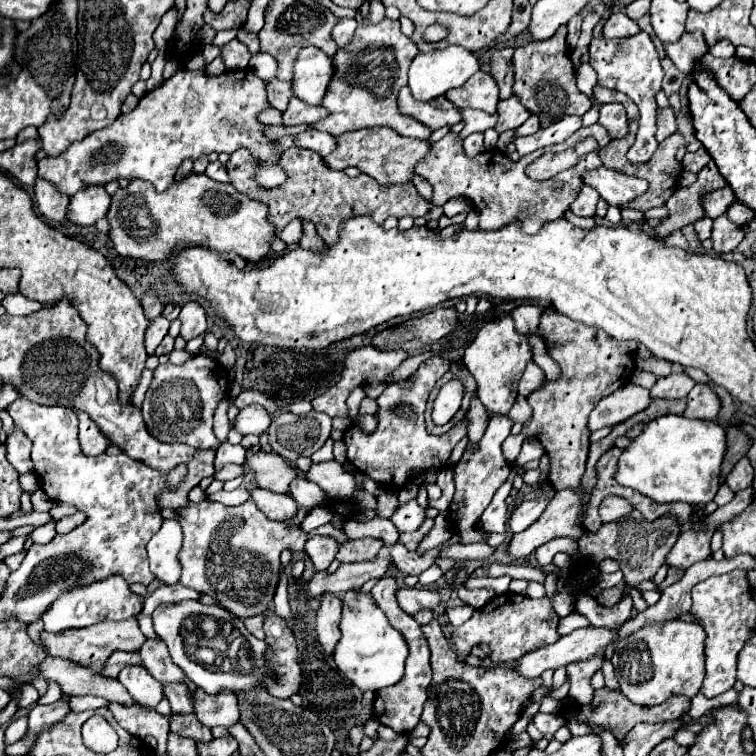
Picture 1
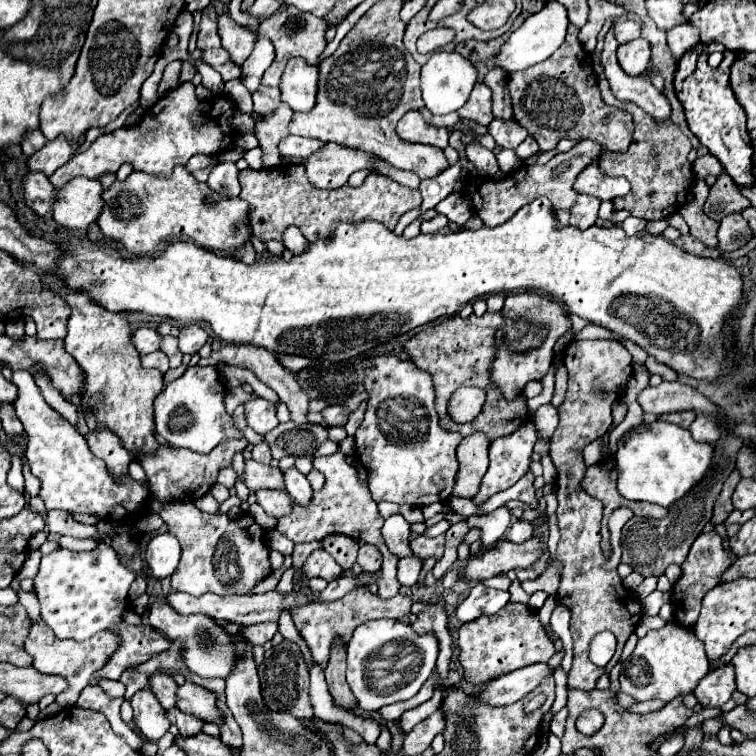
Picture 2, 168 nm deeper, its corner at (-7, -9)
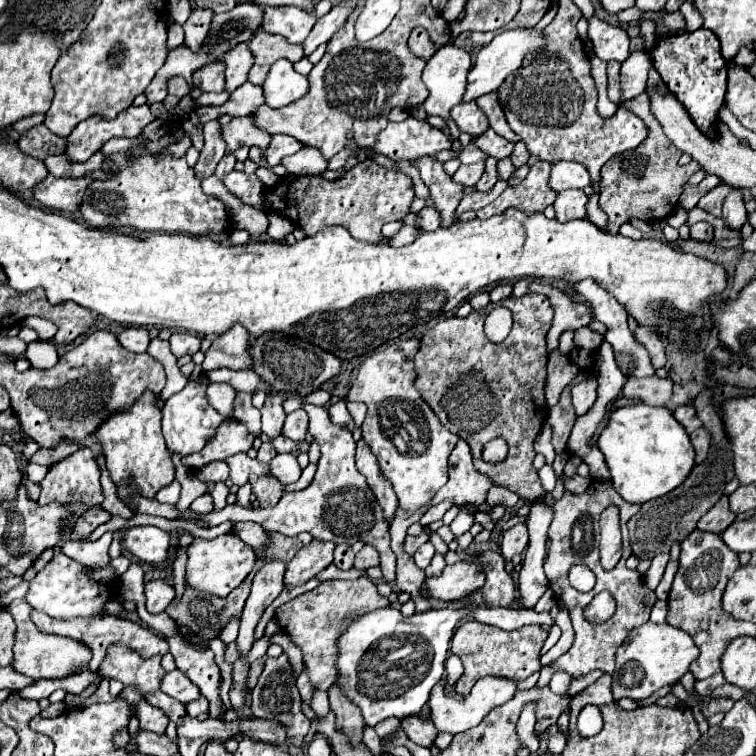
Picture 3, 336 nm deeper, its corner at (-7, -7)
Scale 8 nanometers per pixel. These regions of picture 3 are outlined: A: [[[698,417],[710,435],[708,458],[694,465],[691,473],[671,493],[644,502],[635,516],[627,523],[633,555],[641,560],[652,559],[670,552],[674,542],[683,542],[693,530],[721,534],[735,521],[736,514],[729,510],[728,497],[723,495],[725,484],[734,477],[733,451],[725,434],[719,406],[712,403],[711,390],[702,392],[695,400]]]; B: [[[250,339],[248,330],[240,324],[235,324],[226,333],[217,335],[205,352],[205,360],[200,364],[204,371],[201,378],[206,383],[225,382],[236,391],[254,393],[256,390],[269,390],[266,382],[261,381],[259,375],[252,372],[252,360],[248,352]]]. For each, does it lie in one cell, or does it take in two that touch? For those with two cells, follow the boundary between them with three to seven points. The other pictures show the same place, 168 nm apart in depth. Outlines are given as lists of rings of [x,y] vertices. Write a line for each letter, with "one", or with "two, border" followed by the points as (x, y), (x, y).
A: two, border (722, 494), (696, 522), (697, 528)
B: two, border (251, 369), (219, 367), (204, 372)

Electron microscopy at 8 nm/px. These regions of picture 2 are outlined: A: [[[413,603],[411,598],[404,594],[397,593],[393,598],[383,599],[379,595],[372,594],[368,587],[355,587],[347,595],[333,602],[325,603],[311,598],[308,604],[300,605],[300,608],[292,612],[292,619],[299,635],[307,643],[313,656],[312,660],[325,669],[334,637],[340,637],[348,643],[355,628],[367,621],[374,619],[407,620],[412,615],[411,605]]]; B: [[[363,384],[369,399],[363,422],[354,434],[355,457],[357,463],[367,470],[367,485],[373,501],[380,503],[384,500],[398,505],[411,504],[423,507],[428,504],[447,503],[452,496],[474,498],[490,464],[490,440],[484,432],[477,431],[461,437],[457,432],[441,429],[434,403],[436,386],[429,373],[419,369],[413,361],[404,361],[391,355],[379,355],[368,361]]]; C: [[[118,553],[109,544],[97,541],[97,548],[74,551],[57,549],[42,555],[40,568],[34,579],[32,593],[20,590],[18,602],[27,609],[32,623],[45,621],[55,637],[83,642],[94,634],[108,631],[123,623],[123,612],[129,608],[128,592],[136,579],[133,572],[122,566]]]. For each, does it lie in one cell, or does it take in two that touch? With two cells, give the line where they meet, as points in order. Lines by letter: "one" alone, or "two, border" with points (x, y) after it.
A: one
B: two, border (462, 437), (455, 448), (458, 469), (450, 491), (451, 496)
C: two, border (33, 591), (38, 601), (42, 620)

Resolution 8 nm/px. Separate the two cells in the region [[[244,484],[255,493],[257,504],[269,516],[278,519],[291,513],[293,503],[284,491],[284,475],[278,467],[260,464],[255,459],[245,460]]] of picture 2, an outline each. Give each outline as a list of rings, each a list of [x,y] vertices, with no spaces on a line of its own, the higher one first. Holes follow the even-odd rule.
[[[255,459],[245,460],[244,484],[253,493],[259,489],[284,490],[283,471],[278,467],[260,464]]]
[[[259,489],[255,491],[255,498],[257,498],[257,504],[273,518],[283,518],[293,509],[291,498],[284,490]]]

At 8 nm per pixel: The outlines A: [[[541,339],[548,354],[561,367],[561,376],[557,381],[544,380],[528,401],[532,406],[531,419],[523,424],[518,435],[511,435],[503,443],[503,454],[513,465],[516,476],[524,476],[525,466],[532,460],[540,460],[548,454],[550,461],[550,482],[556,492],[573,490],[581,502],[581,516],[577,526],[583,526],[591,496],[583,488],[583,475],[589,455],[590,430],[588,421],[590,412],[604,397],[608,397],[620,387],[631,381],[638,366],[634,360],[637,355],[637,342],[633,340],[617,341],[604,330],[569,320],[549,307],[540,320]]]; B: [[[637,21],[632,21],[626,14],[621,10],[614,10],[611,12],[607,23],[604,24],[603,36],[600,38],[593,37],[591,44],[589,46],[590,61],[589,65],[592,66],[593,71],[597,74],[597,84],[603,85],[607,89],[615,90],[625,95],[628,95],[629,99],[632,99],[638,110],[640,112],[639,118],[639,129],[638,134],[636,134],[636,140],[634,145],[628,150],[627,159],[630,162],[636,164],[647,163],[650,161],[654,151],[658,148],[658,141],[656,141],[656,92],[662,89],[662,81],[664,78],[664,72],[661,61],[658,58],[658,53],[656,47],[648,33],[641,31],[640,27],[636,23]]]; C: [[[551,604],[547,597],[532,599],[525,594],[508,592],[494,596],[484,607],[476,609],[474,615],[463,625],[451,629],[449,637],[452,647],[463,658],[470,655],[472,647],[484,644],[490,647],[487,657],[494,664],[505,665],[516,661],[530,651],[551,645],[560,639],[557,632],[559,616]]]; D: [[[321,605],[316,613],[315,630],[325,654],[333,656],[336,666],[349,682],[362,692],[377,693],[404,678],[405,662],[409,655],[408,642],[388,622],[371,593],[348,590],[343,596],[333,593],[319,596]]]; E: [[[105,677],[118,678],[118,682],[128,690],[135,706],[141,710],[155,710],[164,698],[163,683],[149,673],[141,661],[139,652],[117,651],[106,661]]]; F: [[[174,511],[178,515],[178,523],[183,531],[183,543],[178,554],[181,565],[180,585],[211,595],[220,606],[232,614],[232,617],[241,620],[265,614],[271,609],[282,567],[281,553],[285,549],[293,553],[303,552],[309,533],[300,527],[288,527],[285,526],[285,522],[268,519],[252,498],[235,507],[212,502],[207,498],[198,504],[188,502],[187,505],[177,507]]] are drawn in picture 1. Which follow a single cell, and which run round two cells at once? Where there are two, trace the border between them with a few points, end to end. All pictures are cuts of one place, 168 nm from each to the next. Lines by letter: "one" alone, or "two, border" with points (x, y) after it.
A: two, border (545, 453), (542, 445), (534, 437), (528, 437), (521, 444), (513, 464)
B: two, border (640, 31), (624, 38), (603, 36)
C: one
D: two, border (341, 596), (342, 610), (338, 623), (340, 637), (335, 645), (333, 655)
E: two, border (142, 666), (139, 664), (128, 665), (117, 677)
F: one

